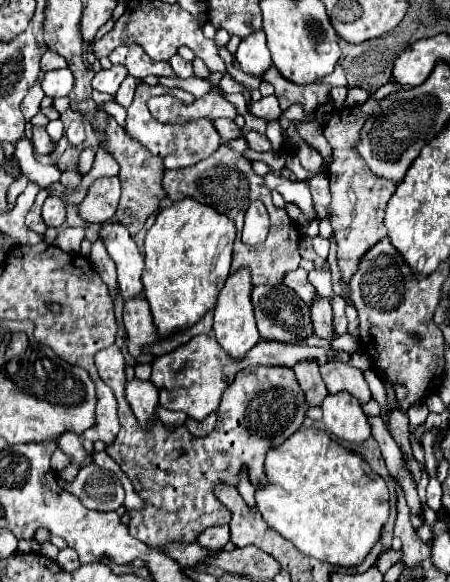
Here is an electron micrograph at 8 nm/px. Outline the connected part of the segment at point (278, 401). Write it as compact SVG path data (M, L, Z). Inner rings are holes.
M113 345L99 351L95 365L99 377L113 389L119 405L121 429L115 441L107 445L107 453L129 477L135 493L145 501L141 509L127 509L127 527L135 539L141 539L149 547L161 547L173 541L195 543L207 527L229 523L229 511L213 495L215 483L227 481L237 485L239 469L247 467L251 483L257 487L265 479L263 461L267 451L289 439L303 425L307 413L305 393L297 383L293 367L257 365L237 373L217 409L217 425L207 437L191 435L185 425L165 427L159 419L151 421L145 429L125 401L125 359L119 347Z

